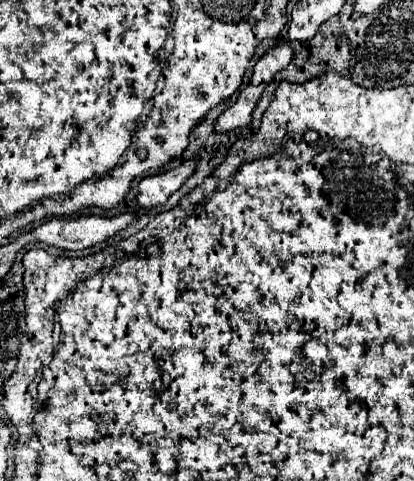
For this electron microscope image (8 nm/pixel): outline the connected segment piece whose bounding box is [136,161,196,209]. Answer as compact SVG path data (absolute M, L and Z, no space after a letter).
M184 161L180 167L176 169L168 169L162 171L154 177L146 177L140 181L140 189L138 189L138 205L140 207L156 207L166 203L166 199L180 189L180 185L194 173L196 163L194 161Z

